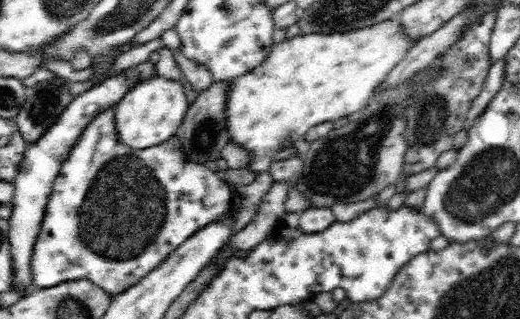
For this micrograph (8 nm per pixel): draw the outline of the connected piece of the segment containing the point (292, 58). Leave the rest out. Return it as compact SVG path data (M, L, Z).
M395 17L351 32L298 35L274 45L257 68L233 79L227 98L229 140L255 153L247 170L256 175L267 172L274 153L291 147L317 124L363 110L379 84L420 39L411 37Z

